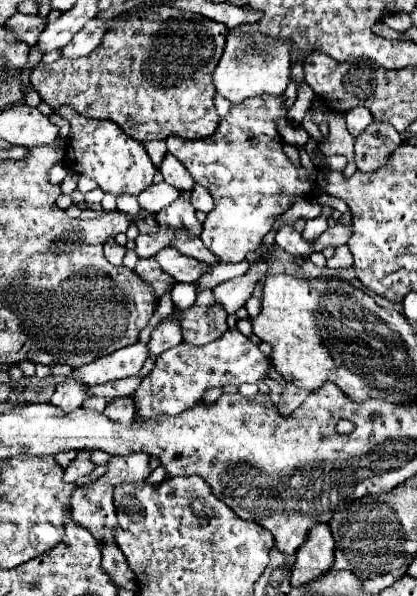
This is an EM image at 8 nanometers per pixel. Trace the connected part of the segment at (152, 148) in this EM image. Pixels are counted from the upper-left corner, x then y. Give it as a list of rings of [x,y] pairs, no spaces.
[[[162,140],[160,142],[146,142],[144,148],[146,148],[152,164],[158,168],[160,162],[164,160],[164,156],[166,156],[166,142],[162,142]]]

